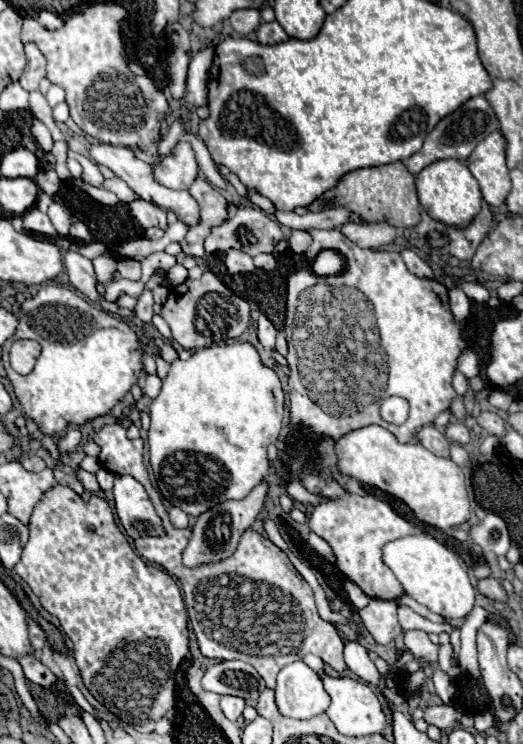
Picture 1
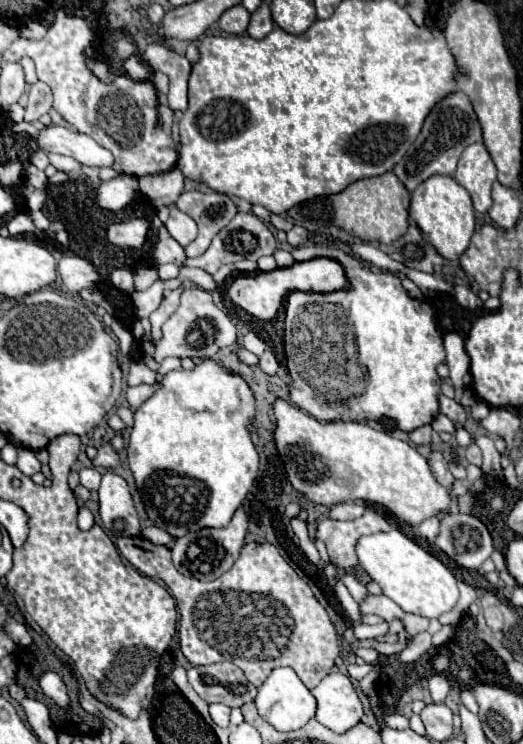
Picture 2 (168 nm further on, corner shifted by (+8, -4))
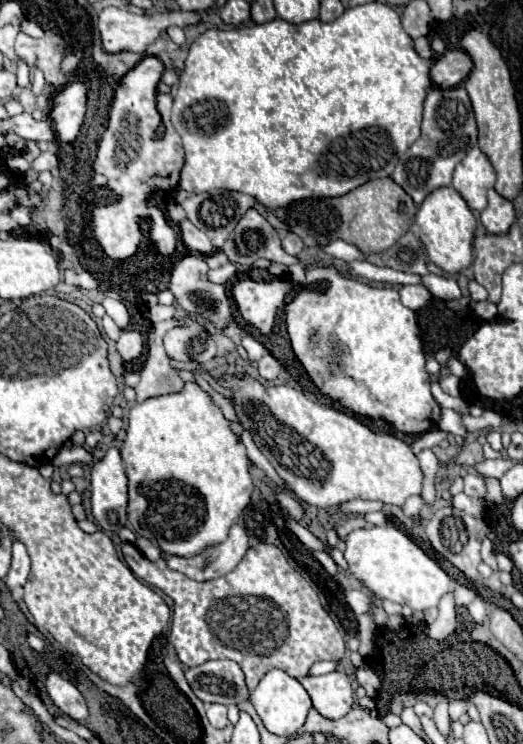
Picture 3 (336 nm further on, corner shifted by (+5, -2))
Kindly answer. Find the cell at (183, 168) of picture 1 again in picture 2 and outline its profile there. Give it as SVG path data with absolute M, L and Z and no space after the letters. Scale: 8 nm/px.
M174 166L172 170L162 174L142 176L138 180L140 180L140 192L154 208L172 206L184 192L184 174L180 166Z

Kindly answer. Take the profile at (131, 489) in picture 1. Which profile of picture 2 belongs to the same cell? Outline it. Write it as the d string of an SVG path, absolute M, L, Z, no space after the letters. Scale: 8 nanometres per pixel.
M108 470L100 484L100 518L112 536L138 536L140 520L132 502L130 488L122 476Z

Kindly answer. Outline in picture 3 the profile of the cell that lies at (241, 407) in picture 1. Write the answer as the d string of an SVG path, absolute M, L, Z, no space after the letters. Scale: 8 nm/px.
M187 382L183 392L149 398L129 410L127 434L121 446L121 458L129 478L127 520L137 536L151 540L163 554L191 558L209 546L227 538L229 528L247 508L253 492L249 476L249 458L245 446L231 432L221 410L211 402L199 384Z

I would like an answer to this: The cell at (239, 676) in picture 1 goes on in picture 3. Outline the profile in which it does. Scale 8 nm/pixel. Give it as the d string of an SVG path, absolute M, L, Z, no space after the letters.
M209 660L201 666L187 668L185 678L203 702L241 704L249 700L249 690L243 682L243 672L231 660Z

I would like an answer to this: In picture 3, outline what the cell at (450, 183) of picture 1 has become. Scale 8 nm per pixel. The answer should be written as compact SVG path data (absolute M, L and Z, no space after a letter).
M439 188L431 192L421 204L415 224L419 230L419 240L423 242L429 260L437 264L445 274L455 276L471 264L473 260L471 242L473 242L477 220L471 214L467 202L463 202L463 198L453 188Z

